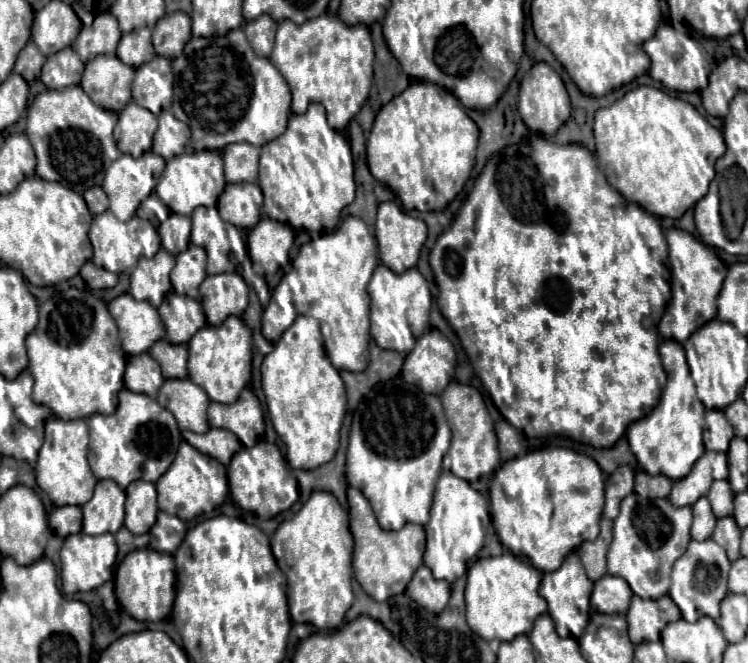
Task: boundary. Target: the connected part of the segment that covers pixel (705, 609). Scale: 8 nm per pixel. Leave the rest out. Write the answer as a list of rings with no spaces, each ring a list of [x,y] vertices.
[[[711,538],[697,542],[691,540],[685,554],[673,564],[671,572],[671,588],[669,596],[679,606],[683,618],[687,622],[695,622],[701,616],[711,616],[713,620],[719,618],[719,604],[727,596],[727,572],[731,562],[725,556],[725,550]]]

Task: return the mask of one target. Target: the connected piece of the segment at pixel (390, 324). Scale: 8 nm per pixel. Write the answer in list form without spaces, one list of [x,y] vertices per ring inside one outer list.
[[[377,266],[369,282],[371,296],[371,336],[385,350],[409,352],[415,346],[415,340],[429,328],[429,313],[432,305],[427,280],[419,274],[417,268],[411,268],[403,274],[391,272],[387,266]]]

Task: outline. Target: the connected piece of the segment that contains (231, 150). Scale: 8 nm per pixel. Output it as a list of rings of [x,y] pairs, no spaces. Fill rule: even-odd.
[[[247,142],[229,144],[223,150],[227,182],[257,182],[259,152],[261,152],[259,146]]]

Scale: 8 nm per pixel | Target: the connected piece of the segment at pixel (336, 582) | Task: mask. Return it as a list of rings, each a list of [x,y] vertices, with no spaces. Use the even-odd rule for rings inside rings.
[[[313,492],[293,518],[279,524],[271,538],[271,550],[287,576],[287,598],[293,622],[313,624],[319,630],[337,630],[353,604],[353,536],[349,532],[349,516],[337,498],[329,492]]]

